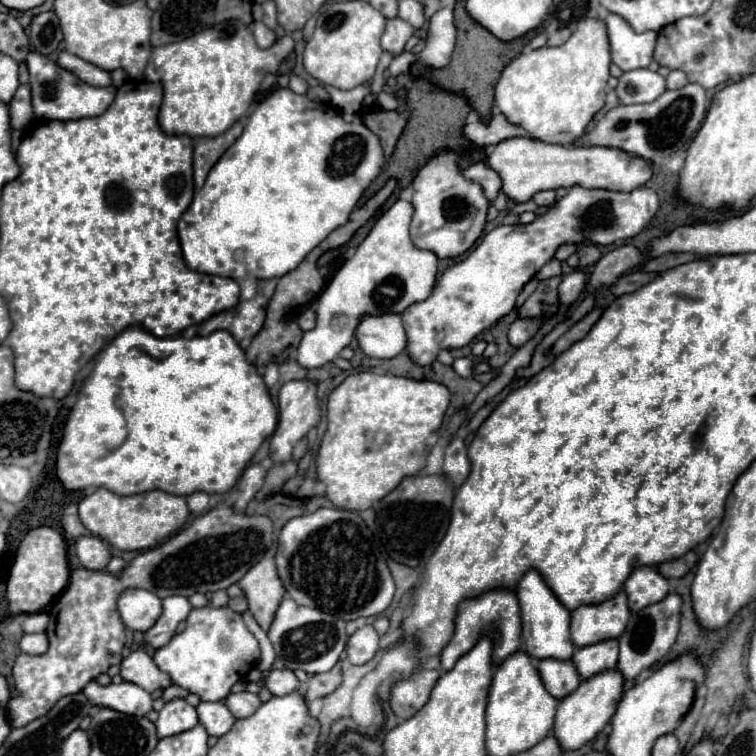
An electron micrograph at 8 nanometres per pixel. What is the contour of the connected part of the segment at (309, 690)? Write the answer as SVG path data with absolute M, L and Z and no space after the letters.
M340 663L330 669L328 673L320 673L320 675L312 675L310 681L304 687L304 699L306 703L318 699L318 697L326 697L330 695L342 681L342 673L340 673Z

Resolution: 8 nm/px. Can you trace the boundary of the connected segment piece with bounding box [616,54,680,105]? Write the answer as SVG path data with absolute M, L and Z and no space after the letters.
M654 54L652 63L649 67L644 69L634 69L634 71L628 71L628 73L622 73L620 77L618 77L618 87L616 87L616 93L618 93L618 99L620 99L620 103L622 105L634 105L634 103L652 103L652 101L656 101L662 93L666 90L674 90L668 89L668 83L666 83L666 77L670 74L672 70L680 69L668 69L668 67L662 67L658 61L654 61Z

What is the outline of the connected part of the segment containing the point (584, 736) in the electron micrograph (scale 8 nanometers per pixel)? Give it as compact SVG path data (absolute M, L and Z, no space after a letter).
M608 669L604 673L596 673L596 677L584 679L576 691L558 701L558 711L554 719L554 735L560 741L562 749L578 749L590 739L594 739L604 725L612 719L620 697L624 691L624 677L618 669Z

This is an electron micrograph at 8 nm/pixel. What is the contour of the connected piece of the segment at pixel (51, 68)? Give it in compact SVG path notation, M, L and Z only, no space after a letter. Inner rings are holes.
M30 53L28 55L28 71L30 71L30 89L32 89L32 107L34 115L38 119L58 119L58 121L70 121L70 119L82 119L82 117L96 117L110 107L114 101L112 89L106 87L94 87L84 81L80 81L74 73L68 69L62 69L56 61L40 55Z

